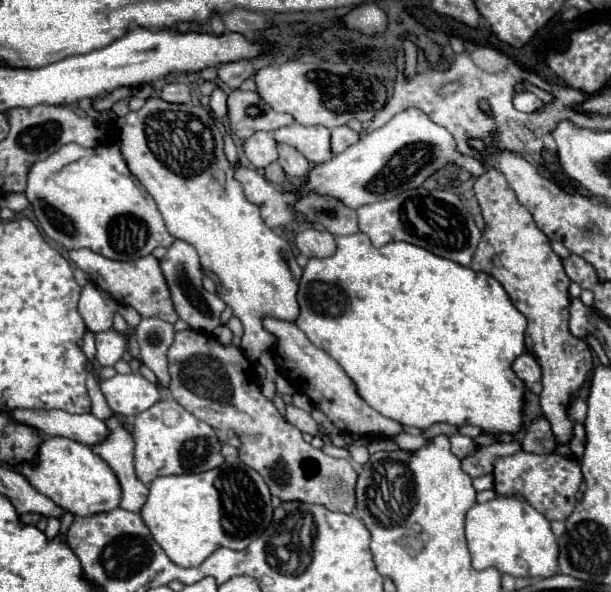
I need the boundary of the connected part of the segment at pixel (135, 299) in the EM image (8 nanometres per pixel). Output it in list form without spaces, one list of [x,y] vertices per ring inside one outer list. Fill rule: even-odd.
[[[90,249],[68,251],[68,255],[100,289],[110,293],[112,299],[116,299],[118,303],[132,305],[142,317],[158,317],[158,319],[164,319],[168,323],[178,321],[178,313],[174,309],[168,283],[162,275],[158,259],[154,255],[140,257],[136,261],[112,261],[112,259],[106,259],[98,253],[92,253]]]

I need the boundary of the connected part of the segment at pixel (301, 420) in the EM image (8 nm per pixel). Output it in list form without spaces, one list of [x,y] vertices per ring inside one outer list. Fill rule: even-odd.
[[[286,405],[286,419],[292,423],[292,425],[296,425],[302,433],[310,433],[310,435],[320,435],[326,443],[330,443],[330,439],[326,437],[326,435],[322,435],[322,433],[318,433],[318,423],[310,417],[310,413],[306,413],[306,411],[302,411],[302,409],[298,409],[298,407],[294,407],[294,405]]]

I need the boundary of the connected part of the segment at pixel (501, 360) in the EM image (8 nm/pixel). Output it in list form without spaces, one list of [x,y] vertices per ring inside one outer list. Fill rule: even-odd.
[[[354,233],[346,237],[336,237],[338,249],[332,257],[326,259],[310,259],[304,267],[304,275],[300,279],[298,289],[298,303],[300,303],[300,317],[296,319],[296,325],[306,333],[306,337],[320,349],[324,349],[334,361],[340,363],[340,367],[348,373],[348,377],[356,383],[356,389],[360,397],[378,413],[384,417],[390,417],[398,421],[400,425],[428,429],[434,423],[450,423],[450,425],[478,425],[484,435],[496,435],[496,433],[518,433],[522,429],[522,409],[524,409],[524,381],[516,377],[512,371],[512,363],[516,357],[520,357],[526,351],[524,345],[524,331],[526,331],[526,317],[512,305],[510,297],[506,295],[504,287],[488,273],[476,273],[470,267],[458,265],[450,259],[438,257],[422,247],[404,243],[404,241],[392,241],[380,249],[370,245],[370,239],[364,233]]]

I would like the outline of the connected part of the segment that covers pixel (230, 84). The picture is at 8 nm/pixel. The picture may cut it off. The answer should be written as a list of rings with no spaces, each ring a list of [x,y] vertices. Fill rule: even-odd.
[[[234,61],[234,63],[224,63],[218,67],[218,79],[228,89],[238,89],[240,83],[252,75],[254,75],[252,61]]]

